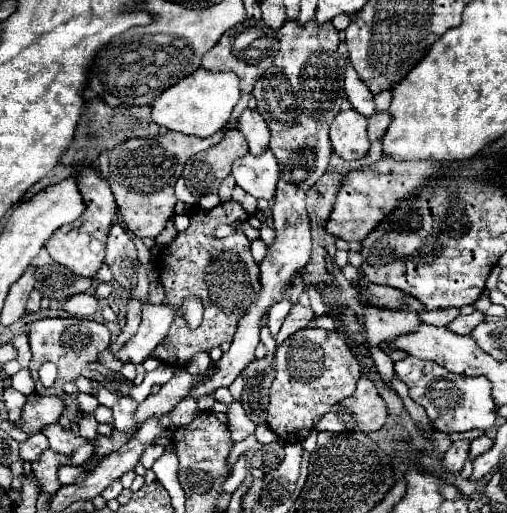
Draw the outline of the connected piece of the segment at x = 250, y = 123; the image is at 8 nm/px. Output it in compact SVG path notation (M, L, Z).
M245 109L237 121L237 127L247 137L249 151L255 155L263 153L263 149L267 147L267 141L269 141L269 129L267 129L263 117L259 117L259 113L255 109Z

